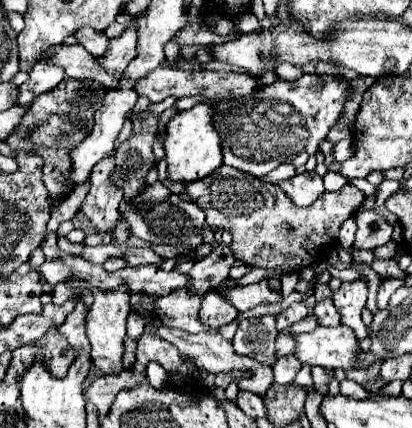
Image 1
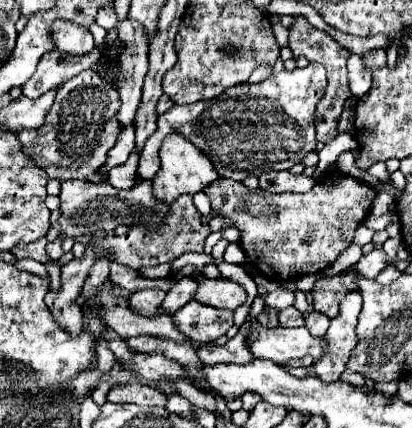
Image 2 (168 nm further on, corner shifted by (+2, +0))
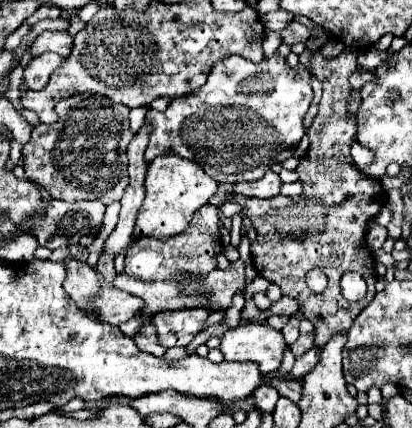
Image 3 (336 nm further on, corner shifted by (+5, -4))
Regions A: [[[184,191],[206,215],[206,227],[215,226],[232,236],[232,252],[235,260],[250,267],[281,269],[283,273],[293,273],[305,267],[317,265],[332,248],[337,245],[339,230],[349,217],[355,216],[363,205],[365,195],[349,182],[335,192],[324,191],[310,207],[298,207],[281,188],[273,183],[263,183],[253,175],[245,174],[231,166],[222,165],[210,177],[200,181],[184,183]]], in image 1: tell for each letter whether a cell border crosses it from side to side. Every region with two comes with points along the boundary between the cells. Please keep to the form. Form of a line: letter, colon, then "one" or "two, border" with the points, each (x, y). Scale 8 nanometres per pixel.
A: one

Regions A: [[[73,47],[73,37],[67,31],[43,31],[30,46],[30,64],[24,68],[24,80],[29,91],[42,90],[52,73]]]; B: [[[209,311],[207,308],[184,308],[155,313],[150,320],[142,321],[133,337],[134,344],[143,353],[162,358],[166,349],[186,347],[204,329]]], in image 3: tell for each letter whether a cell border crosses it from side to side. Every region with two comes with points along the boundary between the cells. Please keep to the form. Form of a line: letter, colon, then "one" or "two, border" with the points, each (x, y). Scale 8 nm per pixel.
A: two, border (32, 59), (45, 51), (55, 52), (62, 59)
B: two, border (150, 320), (154, 327), (157, 341), (165, 349)

